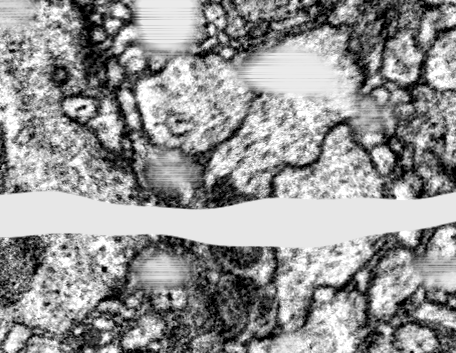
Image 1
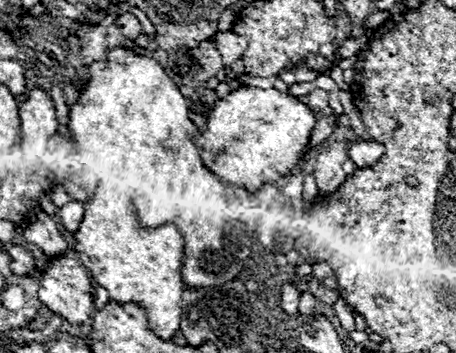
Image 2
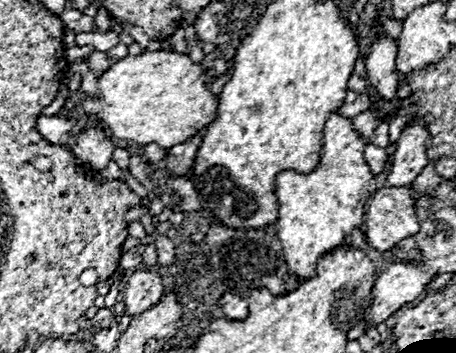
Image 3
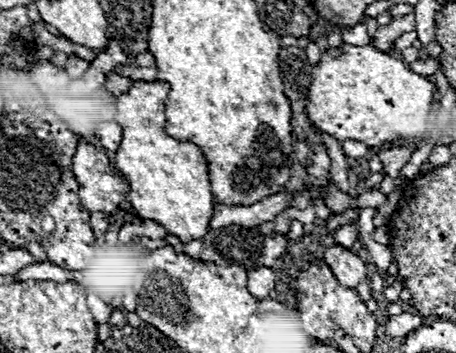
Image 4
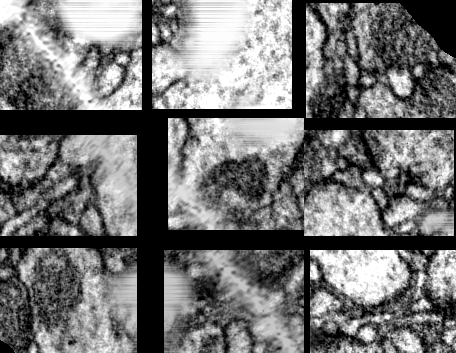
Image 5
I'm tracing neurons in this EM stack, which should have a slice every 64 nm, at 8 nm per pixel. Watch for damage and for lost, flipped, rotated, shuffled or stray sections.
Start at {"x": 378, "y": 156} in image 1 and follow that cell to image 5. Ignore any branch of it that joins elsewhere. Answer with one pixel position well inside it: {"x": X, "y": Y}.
{"x": 112, "y": 75}

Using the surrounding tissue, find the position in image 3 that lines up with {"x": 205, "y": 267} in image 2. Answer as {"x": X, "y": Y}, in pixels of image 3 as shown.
{"x": 249, "y": 215}

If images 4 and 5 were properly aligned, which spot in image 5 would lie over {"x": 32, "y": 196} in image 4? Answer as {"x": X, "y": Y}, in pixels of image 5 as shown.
{"x": 27, "y": 88}

